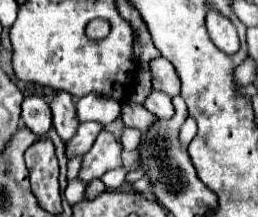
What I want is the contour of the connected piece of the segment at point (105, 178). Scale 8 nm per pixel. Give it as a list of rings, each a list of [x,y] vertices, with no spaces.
[[[123,166],[105,173],[101,177],[101,181],[105,184],[107,189],[115,190],[124,183],[123,180],[125,180],[126,174],[127,170]]]

